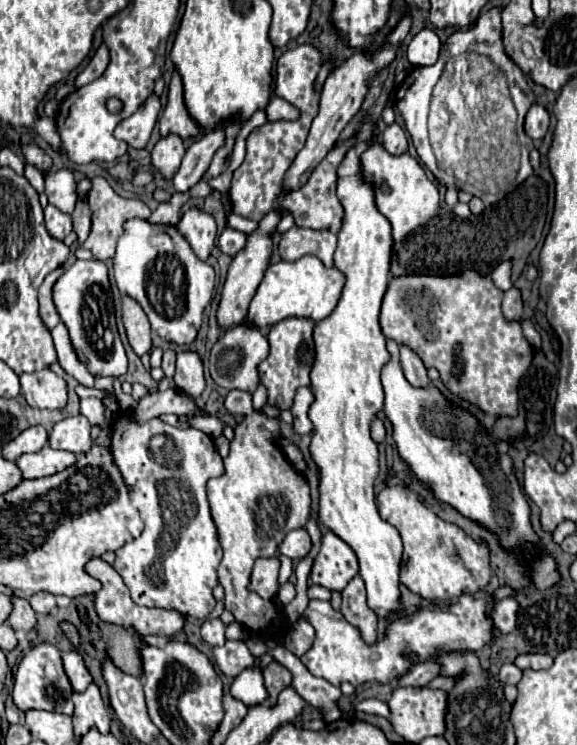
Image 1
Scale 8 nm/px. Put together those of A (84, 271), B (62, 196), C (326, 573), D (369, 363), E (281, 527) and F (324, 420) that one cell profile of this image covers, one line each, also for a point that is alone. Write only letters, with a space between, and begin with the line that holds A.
A
B
C
D F
E

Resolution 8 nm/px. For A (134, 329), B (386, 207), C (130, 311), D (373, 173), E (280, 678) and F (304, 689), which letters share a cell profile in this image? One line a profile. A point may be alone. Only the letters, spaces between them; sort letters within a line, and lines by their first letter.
A C
B D
E
F

